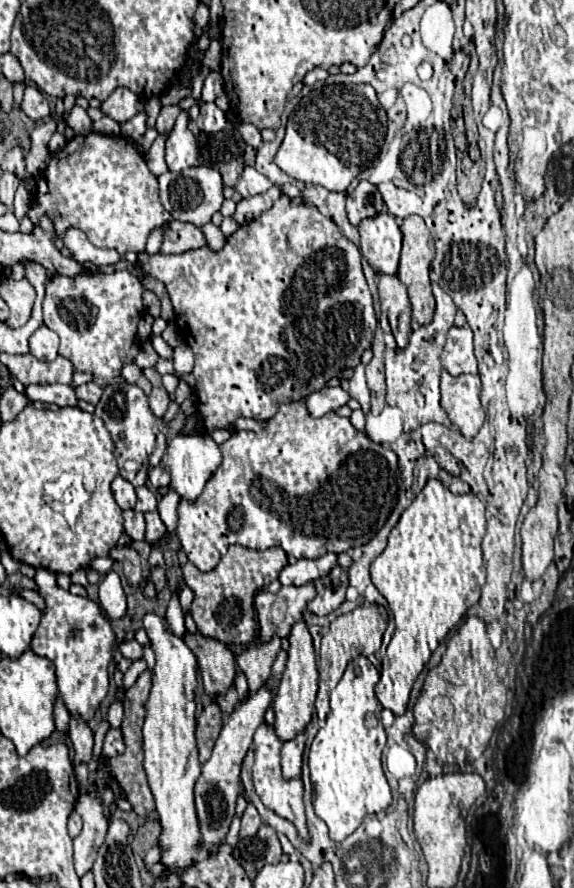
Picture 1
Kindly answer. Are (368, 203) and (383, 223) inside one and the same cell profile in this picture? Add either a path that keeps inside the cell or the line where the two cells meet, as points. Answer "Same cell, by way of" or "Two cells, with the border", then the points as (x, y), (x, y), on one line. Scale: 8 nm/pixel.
Two cells, with the border (358, 227), (362, 220), (365, 220), (366, 218), (373, 218), (374, 216), (380, 214), (380, 212), (386, 210)

